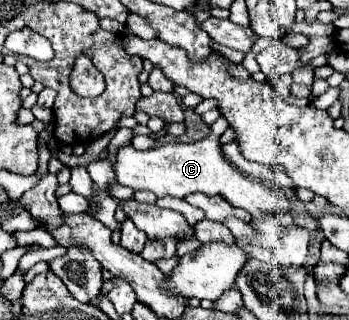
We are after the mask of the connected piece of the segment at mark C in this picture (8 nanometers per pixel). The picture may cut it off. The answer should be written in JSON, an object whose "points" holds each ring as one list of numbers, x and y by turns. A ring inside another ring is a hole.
{"points":[[217,119,211,125,211,135,197,143,169,143,161,147,153,147,147,151,137,151,135,147,121,147,115,161,115,175,117,183,131,187,133,191,151,191,157,197,177,197,183,199,191,193,205,193,205,195,223,195,233,207,241,207,251,213,257,221,265,219,267,215,289,215,293,213,291,199,285,197,281,189,273,191,267,185,245,177,237,167,233,167,221,153,219,137,227,129,225,119]]}

